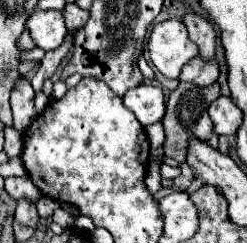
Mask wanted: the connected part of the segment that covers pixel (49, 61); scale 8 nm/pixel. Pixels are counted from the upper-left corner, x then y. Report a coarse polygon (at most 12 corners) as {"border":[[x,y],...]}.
{"border":[[71,34],[59,48],[47,52],[31,80],[35,94],[55,74],[71,50]]}

